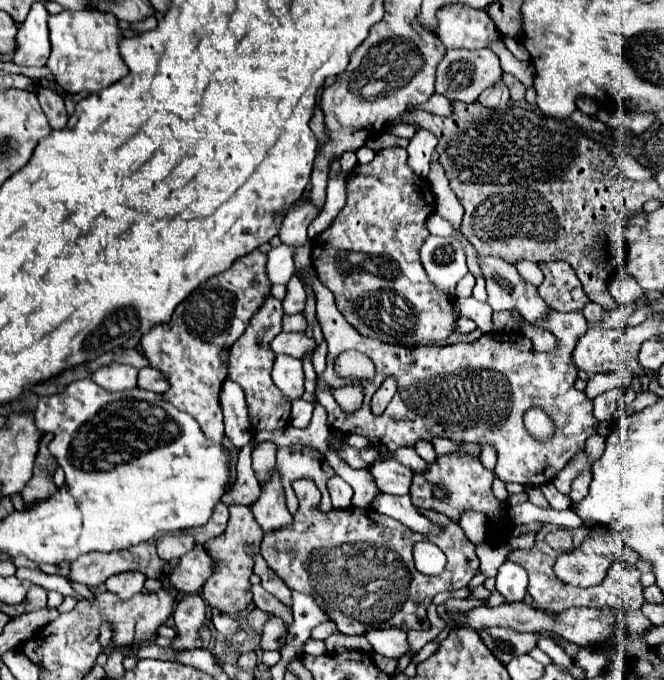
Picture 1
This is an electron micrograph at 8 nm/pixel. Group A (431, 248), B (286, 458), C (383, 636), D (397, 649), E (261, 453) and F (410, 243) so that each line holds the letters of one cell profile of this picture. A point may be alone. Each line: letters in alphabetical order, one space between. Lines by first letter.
A
B
C D
E
F

